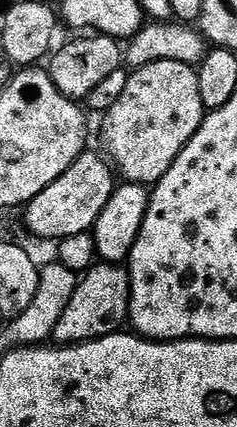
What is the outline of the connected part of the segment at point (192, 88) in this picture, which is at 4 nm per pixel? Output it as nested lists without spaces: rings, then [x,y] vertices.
[[[159,60],[136,67],[129,75],[127,88],[123,88],[123,96],[115,100],[112,108],[104,111],[105,123],[101,126],[101,142],[106,150],[104,153],[124,181],[138,182],[146,188],[152,187],[165,175],[167,168],[175,164],[179,152],[183,152],[191,136],[195,136],[195,132],[201,127],[206,113],[203,100],[199,96],[199,80],[194,67],[175,60]]]

